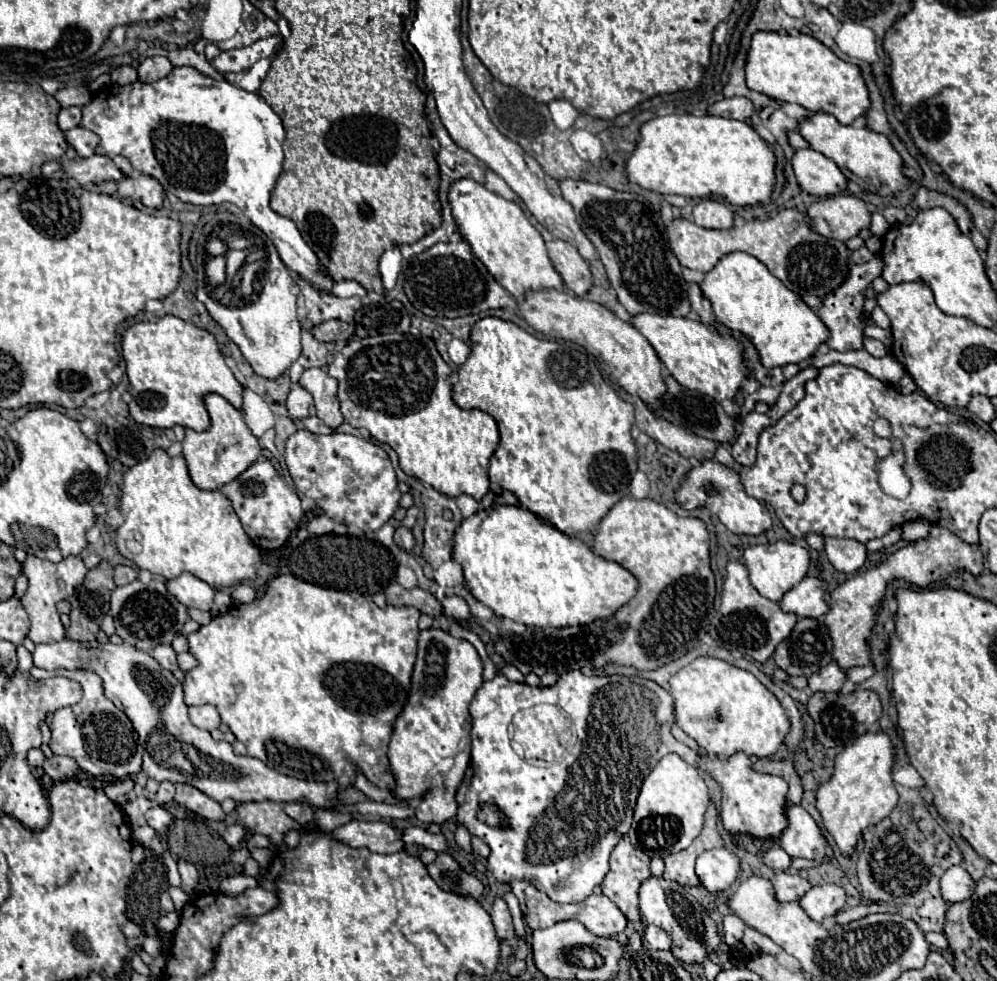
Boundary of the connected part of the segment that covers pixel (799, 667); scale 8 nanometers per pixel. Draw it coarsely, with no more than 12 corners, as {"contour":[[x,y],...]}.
{"contour":[[824,617],[798,619],[776,665],[810,677],[832,661]]}

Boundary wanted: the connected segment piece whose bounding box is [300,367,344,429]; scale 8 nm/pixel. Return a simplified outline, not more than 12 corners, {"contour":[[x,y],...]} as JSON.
{"contour":[[306,369],[300,385],[330,429],[344,423],[338,383],[326,369]]}

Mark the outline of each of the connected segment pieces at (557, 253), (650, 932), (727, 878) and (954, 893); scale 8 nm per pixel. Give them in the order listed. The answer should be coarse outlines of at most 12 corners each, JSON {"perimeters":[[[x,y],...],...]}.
{"perimeters":[[[560,239],[546,243],[566,289],[578,297],[592,287],[592,273],[578,249]],[[646,925],[648,949],[670,949],[670,935],[656,925]],[[726,847],[704,851],[696,875],[708,891],[728,889],[740,859]],[[954,865],[944,873],[940,889],[946,901],[972,897],[976,881]]]}

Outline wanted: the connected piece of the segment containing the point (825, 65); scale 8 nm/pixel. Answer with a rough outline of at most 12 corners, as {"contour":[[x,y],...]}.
{"contour":[[754,33],[750,89],[850,125],[860,67],[810,35]]}

